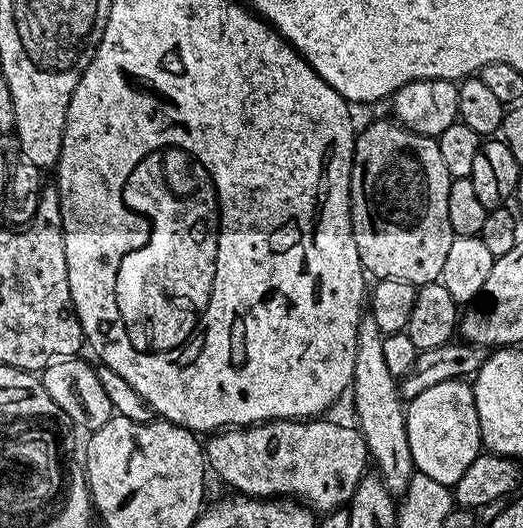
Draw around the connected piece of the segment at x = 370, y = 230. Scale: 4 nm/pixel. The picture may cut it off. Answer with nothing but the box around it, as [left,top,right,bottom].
[350,117,456,285]

